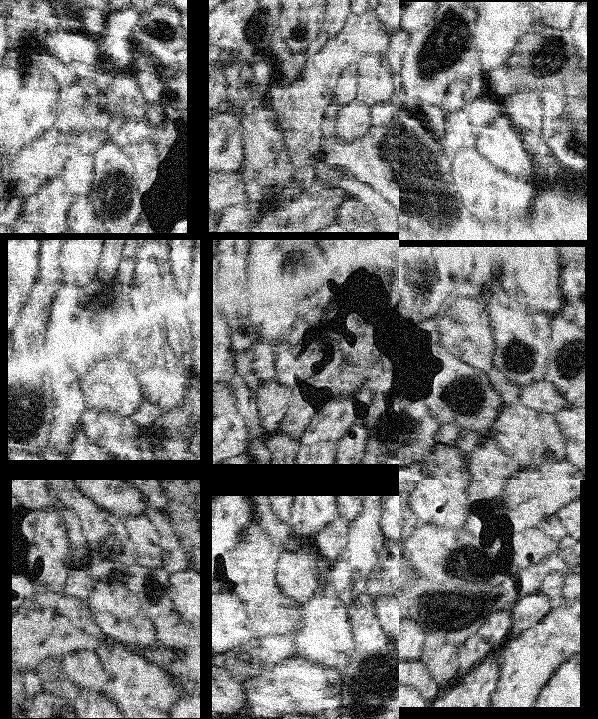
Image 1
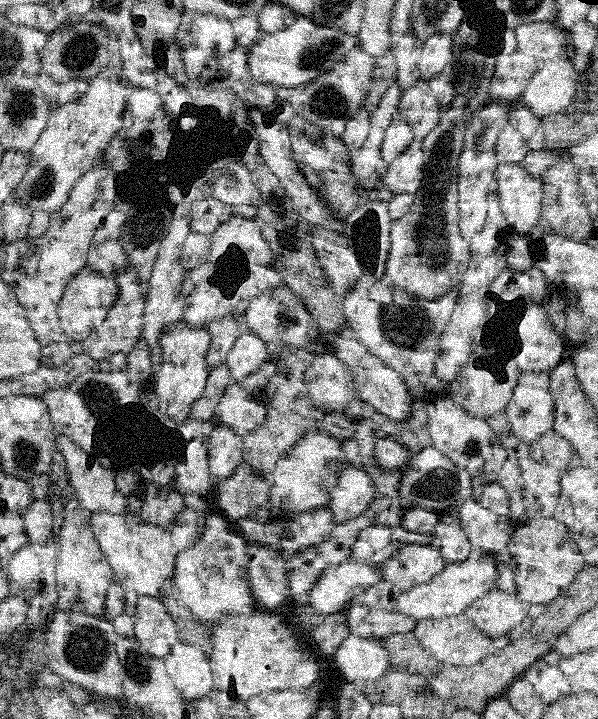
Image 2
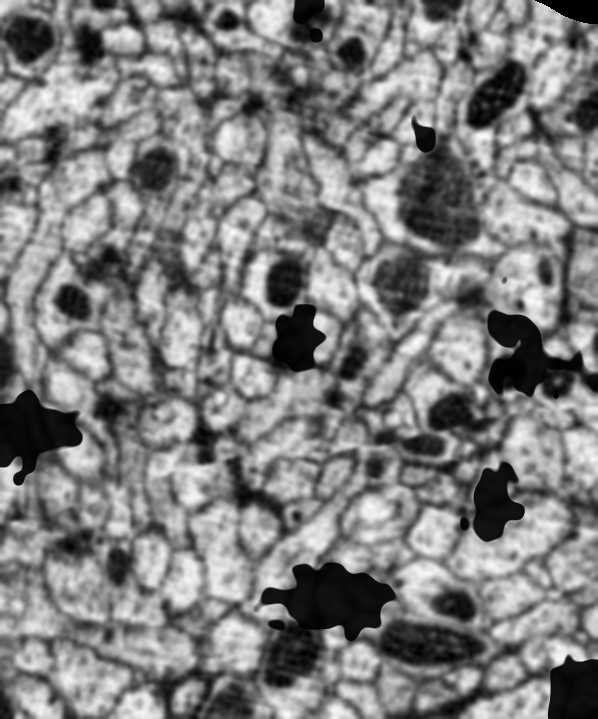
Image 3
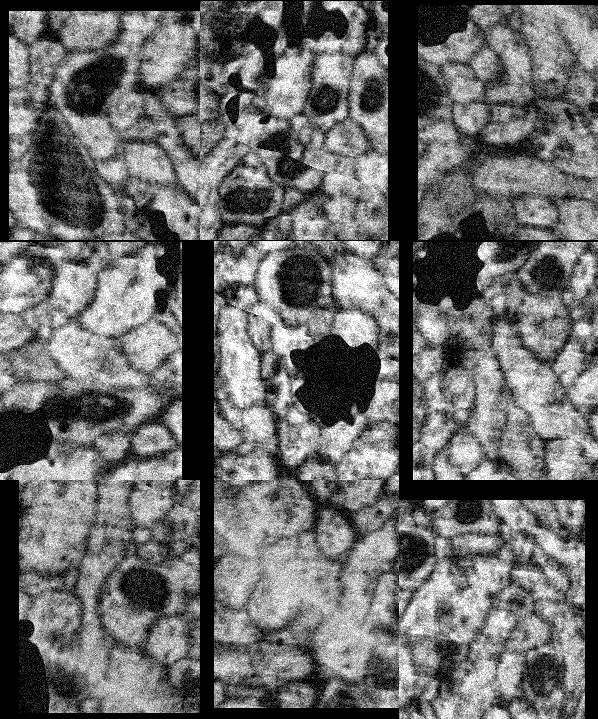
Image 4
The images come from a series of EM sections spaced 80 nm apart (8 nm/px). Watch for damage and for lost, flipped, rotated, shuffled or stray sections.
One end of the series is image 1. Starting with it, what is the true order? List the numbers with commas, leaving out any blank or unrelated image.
1, 3, 4, 2

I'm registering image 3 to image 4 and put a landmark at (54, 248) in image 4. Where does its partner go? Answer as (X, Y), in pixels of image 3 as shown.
(413, 487)

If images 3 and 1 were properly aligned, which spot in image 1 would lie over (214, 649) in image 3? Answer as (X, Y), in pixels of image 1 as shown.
(276, 687)

